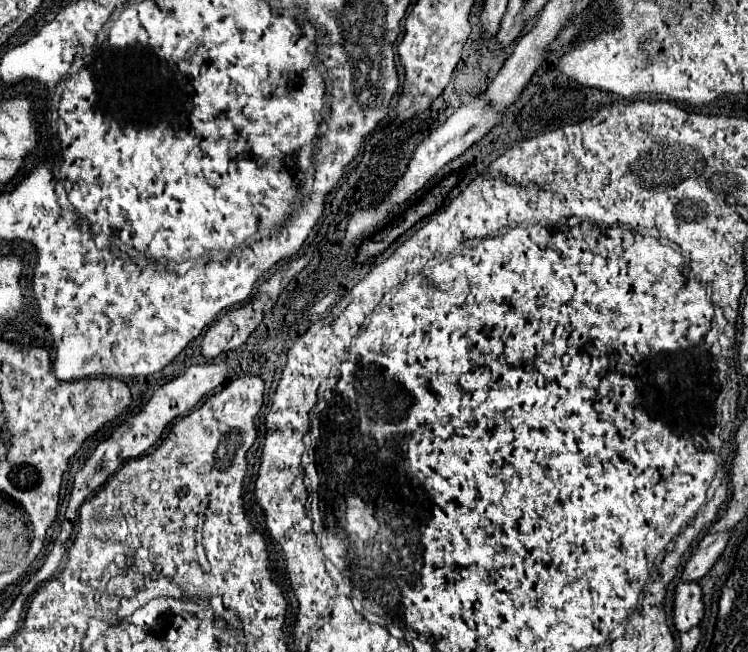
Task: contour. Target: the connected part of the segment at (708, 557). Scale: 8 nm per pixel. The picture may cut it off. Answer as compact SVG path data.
M722 532L722 534L706 534L704 540L700 542L698 550L692 552L692 558L688 560L682 580L700 580L704 578L714 562L722 556L732 532Z

